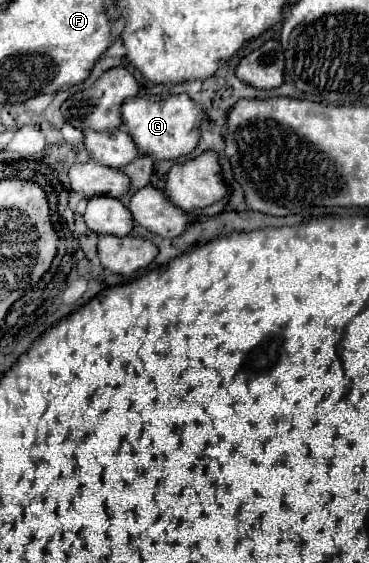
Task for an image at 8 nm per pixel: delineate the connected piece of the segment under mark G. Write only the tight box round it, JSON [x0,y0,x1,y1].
[122,94,206,160]

